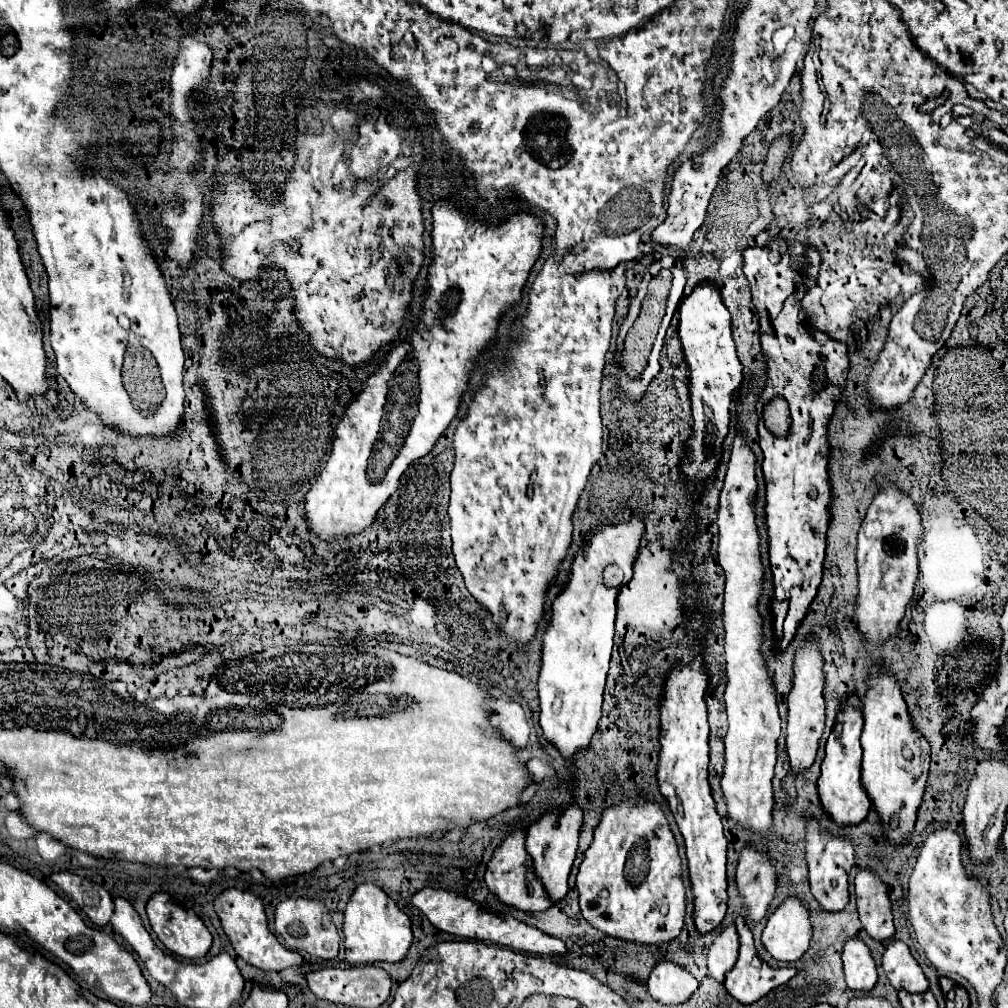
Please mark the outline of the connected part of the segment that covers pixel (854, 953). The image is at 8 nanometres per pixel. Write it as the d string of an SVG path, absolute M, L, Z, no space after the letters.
M850 938L846 942L842 952L842 962L844 962L844 976L848 990L868 992L874 988L878 974L870 950L862 940Z

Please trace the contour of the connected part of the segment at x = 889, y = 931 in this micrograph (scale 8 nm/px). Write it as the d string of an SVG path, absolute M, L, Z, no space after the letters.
M862 870L856 880L856 902L858 902L858 914L862 928L868 932L874 940L888 940L894 936L894 924L892 924L892 912L890 912L890 900L886 886L880 882L878 876L874 876L868 870Z

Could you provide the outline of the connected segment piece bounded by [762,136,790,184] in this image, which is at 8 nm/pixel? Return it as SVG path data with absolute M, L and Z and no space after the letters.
M782 136L778 140L774 140L774 144L768 150L768 158L764 162L764 170L762 170L762 178L766 184L775 181L781 172L782 166L786 160L790 148L790 138Z

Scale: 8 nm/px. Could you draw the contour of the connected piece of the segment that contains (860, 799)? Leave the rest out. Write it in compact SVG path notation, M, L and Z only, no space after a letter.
M850 696L842 706L842 712L836 716L834 730L826 742L826 756L822 762L822 774L818 778L818 794L824 812L838 824L860 824L866 820L870 812L870 798L860 786L860 762L862 762L862 746L860 746L860 732L862 732L862 712L860 702L856 696Z

